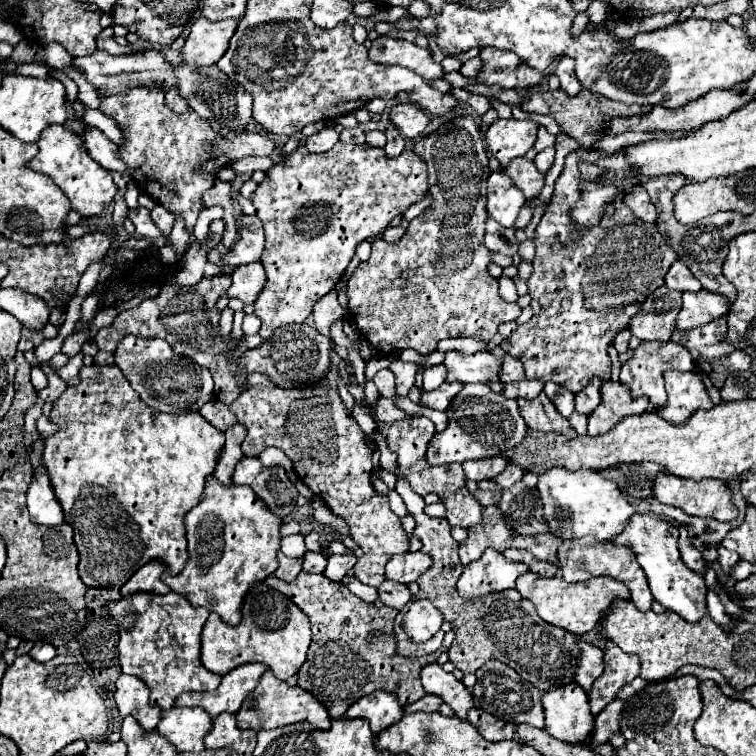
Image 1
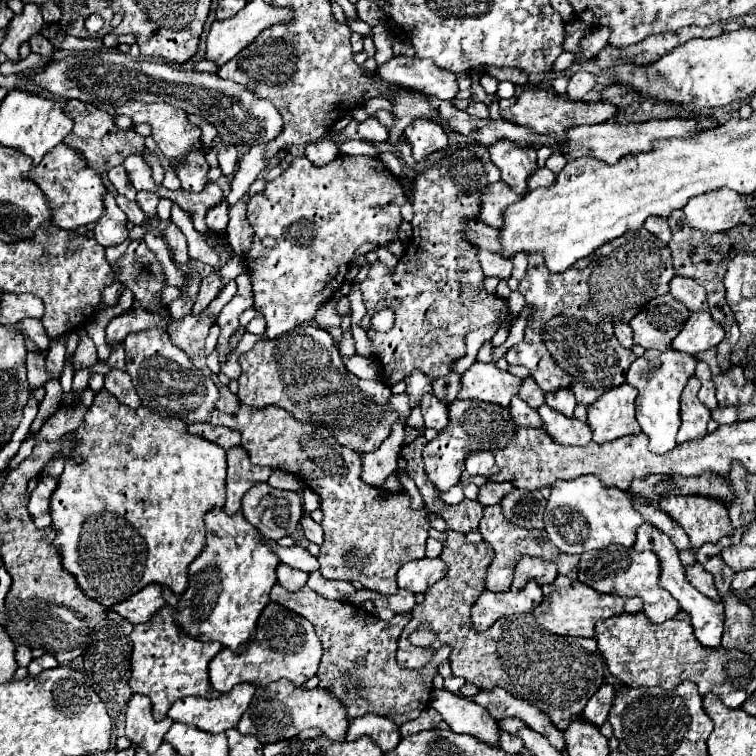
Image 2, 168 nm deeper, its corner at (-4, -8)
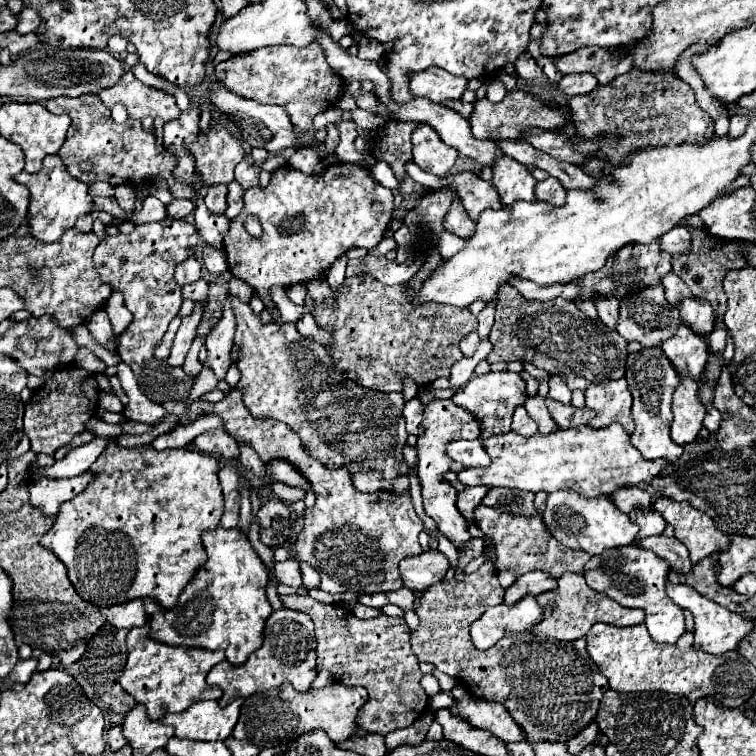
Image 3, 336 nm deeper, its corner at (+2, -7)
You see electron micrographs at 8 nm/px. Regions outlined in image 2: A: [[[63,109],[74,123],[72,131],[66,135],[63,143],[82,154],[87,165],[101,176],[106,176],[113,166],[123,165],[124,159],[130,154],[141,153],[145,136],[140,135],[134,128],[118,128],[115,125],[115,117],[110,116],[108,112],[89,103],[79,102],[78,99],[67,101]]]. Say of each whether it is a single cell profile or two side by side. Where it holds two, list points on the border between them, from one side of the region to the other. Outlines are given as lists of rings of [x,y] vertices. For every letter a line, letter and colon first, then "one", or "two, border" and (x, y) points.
A: one

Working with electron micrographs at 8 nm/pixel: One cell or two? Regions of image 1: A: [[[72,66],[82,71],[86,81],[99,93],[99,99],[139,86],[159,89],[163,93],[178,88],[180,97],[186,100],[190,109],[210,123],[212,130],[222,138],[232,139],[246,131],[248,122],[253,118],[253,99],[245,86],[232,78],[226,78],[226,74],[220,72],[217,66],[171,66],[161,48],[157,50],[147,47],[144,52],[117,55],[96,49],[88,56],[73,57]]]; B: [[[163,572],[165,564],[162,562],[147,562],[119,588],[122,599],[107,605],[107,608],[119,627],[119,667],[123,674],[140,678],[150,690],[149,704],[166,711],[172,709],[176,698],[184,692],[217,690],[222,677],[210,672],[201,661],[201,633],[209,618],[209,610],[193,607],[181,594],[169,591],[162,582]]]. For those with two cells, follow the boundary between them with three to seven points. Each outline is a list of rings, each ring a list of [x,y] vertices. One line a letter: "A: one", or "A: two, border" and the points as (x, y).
A: one
B: two, border (168, 592), (160, 594), (138, 591), (122, 597)

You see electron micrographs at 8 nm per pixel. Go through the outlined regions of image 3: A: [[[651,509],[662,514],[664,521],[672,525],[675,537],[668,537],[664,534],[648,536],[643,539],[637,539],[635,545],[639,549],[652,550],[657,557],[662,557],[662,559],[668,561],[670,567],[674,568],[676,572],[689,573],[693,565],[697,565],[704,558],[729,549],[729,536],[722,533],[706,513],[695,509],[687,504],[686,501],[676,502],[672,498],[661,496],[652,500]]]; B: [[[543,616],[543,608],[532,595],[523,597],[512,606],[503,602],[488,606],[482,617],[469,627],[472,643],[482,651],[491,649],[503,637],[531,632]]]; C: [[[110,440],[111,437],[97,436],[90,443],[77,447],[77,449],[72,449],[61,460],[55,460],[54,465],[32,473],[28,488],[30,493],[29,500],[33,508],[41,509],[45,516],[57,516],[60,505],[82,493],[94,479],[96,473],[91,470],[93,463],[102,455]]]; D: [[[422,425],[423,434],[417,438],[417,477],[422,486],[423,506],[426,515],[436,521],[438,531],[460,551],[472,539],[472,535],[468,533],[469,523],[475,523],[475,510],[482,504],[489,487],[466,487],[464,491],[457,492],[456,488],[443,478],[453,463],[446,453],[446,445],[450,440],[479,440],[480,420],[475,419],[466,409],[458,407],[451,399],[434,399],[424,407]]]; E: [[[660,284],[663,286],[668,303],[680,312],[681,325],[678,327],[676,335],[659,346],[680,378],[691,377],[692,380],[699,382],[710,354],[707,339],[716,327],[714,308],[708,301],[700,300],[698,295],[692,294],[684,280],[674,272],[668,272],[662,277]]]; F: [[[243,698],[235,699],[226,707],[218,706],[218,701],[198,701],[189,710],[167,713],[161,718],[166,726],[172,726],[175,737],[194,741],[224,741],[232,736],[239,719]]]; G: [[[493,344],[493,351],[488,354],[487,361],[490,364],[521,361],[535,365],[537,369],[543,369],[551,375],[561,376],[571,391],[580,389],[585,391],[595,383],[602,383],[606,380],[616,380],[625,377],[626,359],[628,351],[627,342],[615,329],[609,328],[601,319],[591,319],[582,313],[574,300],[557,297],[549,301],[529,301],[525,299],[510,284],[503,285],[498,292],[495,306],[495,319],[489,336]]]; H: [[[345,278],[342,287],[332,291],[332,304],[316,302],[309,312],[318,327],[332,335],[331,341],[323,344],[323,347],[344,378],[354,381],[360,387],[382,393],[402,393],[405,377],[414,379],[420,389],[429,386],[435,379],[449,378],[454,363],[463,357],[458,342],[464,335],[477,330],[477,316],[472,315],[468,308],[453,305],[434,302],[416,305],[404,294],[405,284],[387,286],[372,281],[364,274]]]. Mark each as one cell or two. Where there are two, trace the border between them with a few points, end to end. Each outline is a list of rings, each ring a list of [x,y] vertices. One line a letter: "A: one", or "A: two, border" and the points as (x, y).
A: two, border (675, 536), (687, 549), (689, 560), (693, 564)
B: one
C: two, border (90, 470), (71, 477), (53, 477), (46, 473), (36, 473)
D: two, border (458, 492), (456, 495), (457, 510), (469, 522)
E: two, border (681, 324), (686, 324), (706, 340)
F: one
G: one
H: one

